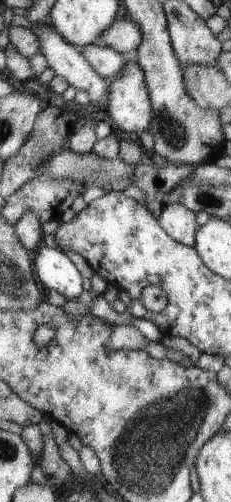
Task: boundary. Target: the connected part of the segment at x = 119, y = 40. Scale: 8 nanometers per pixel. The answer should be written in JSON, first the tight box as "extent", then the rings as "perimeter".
{"extent":[98,18,142,54],"perimeter":[[[130,18],[117,20],[109,30],[101,34],[98,44],[114,48],[118,52],[129,54],[142,44],[141,26]]]}

